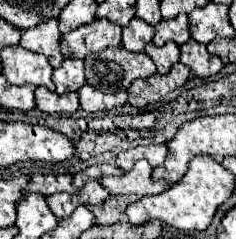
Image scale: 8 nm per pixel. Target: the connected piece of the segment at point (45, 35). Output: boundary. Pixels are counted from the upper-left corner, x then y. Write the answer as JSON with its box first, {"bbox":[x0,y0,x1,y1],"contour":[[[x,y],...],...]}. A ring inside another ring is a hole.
{"bbox":[19,19,63,67],"contour":[[[51,19],[47,23],[39,23],[39,27],[27,29],[21,35],[19,45],[27,47],[27,51],[43,53],[53,67],[59,67],[63,61],[63,55],[59,51],[59,39],[61,39],[61,33],[57,29],[57,19]]]}

